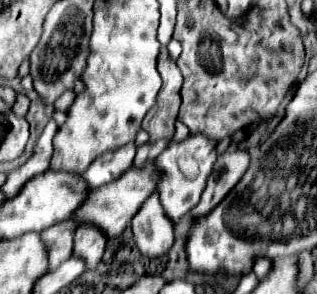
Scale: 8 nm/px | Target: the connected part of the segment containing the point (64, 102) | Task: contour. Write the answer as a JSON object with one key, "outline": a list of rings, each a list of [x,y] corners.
{"outline":[[[69,90],[69,92],[63,92],[57,100],[55,100],[55,110],[61,110],[61,112],[67,112],[69,110],[69,106],[73,104],[73,100],[75,100],[75,92],[73,90]]]}

